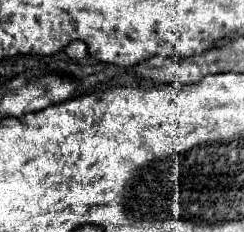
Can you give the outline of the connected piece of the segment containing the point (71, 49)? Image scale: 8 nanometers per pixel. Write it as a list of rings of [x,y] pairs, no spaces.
[[[73,41],[65,47],[65,53],[69,58],[78,61],[88,55],[88,50],[84,42]]]

